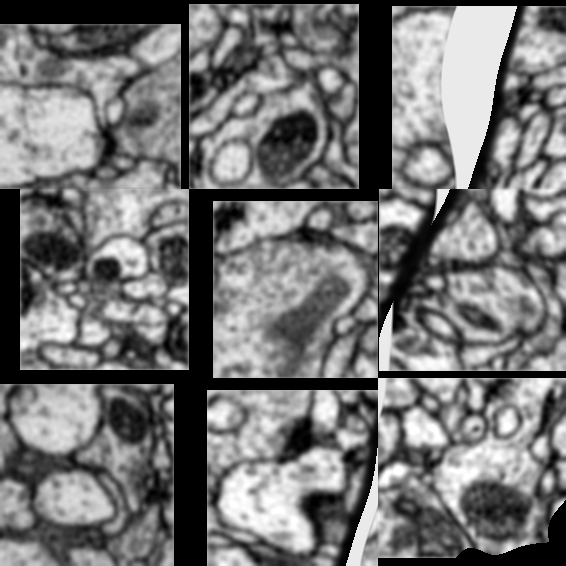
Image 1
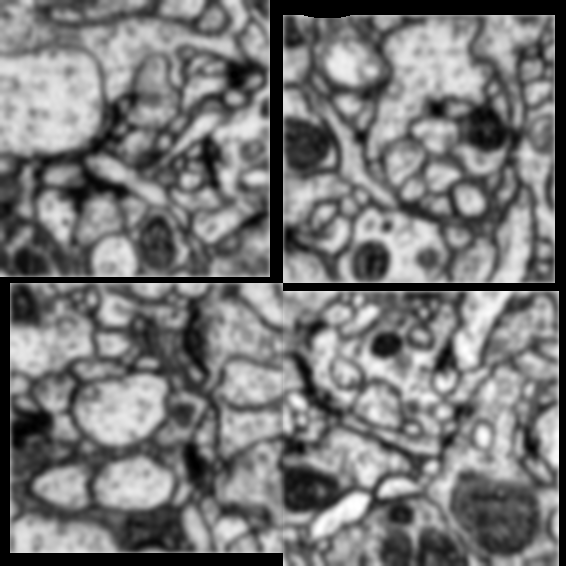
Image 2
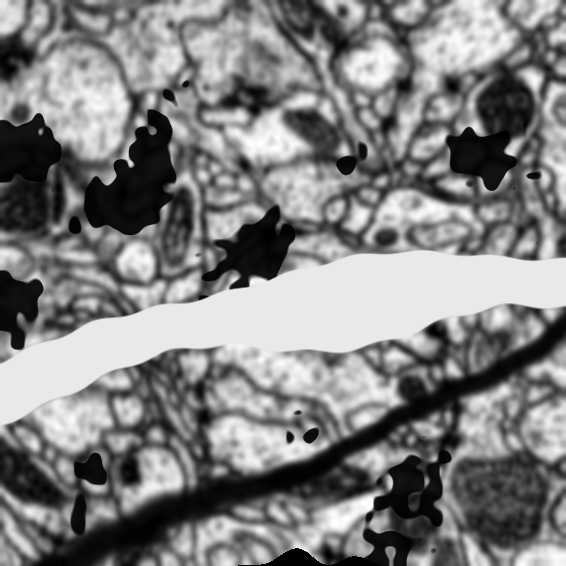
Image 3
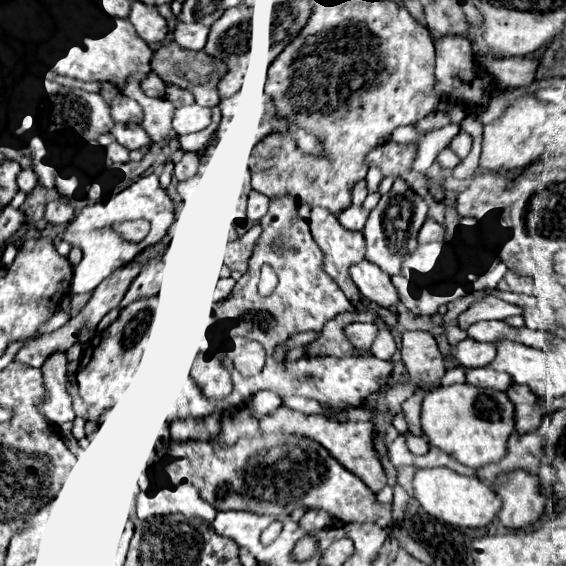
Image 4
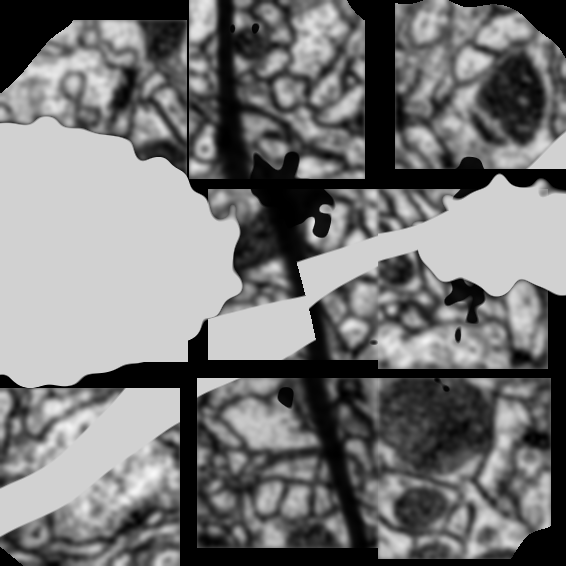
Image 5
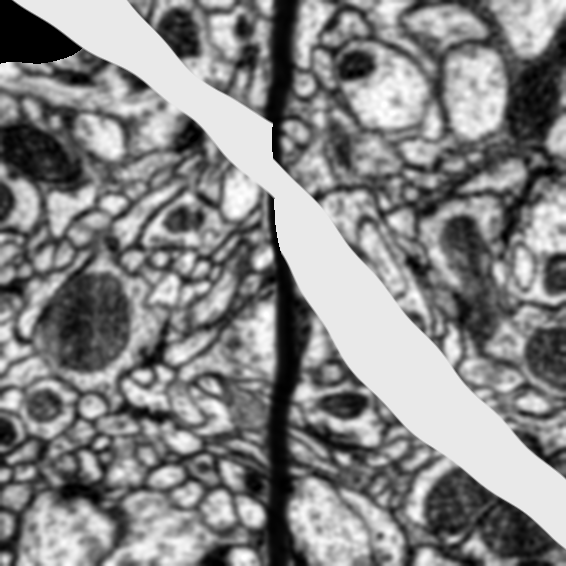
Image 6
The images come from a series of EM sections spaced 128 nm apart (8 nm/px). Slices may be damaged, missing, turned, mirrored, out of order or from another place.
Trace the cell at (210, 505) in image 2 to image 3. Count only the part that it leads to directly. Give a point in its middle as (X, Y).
(183, 544)

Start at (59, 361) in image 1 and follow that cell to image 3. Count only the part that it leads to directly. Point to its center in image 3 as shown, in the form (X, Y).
(118, 443)

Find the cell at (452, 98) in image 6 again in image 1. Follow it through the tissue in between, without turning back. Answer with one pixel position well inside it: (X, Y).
(70, 499)

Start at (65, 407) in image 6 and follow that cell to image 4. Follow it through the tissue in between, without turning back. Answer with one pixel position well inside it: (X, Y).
(243, 37)

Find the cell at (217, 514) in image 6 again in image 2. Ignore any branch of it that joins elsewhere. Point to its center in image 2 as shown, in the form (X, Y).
(441, 175)

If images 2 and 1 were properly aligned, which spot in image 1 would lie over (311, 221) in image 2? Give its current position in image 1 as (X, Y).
(347, 217)

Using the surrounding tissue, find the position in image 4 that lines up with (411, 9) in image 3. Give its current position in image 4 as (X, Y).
(157, 24)

